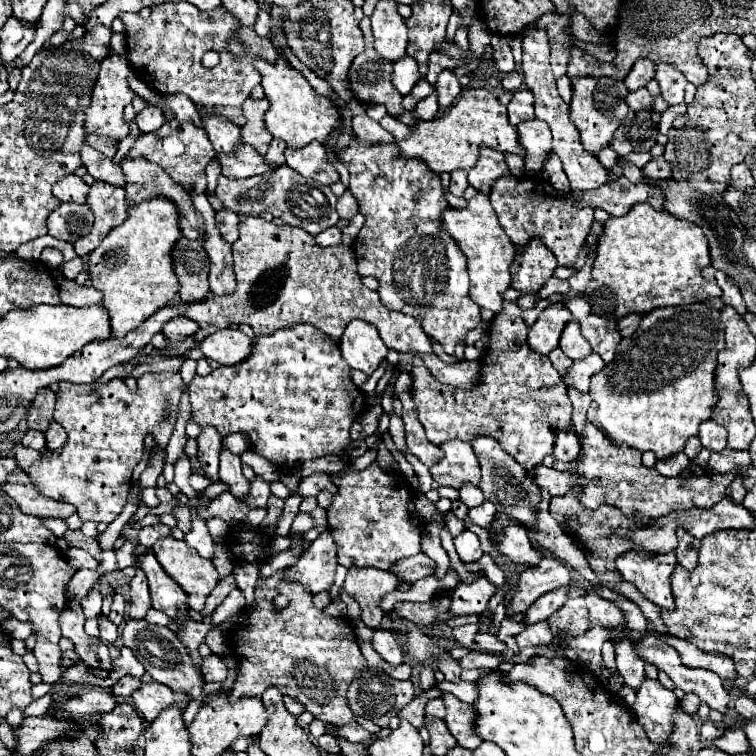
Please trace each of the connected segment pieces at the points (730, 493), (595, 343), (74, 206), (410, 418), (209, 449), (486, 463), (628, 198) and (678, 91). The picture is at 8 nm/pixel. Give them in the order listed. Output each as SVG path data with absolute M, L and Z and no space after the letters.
M737 477L735 479L735 483L731 483L729 487L727 487L727 497L729 499L733 499L733 503L741 503L743 501L743 497L745 497L745 487L743 487L743 483L741 483L741 479Z
M575 297L571 299L571 303L567 301L565 305L581 325L581 333L589 341L593 351L599 353L605 363L609 363L615 357L615 349L621 341L615 321L599 315L589 315L589 305L585 303L583 297Z
M61 203L49 217L47 217L47 229L49 235L63 241L77 241L91 233L93 227L93 213L89 205L79 203Z
M411 393L399 395L399 401L403 403L403 423L405 423L405 437L407 437L407 447L409 451L427 467L433 467L435 463L439 463L443 459L443 451L433 445L427 437L425 431L421 427L421 423L417 421L417 411L411 399Z
M203 427L199 437L197 437L197 459L201 469L205 471L205 475L217 483L219 481L219 473L217 473L217 463L219 463L219 451L221 451L221 441L223 437L217 435L217 431L213 431L213 427Z
M479 435L477 439L471 441L471 445L473 445L473 451L475 451L479 465L481 465L479 489L483 491L485 499L495 503L497 511L509 515L511 519L517 519L517 521L523 521L523 523L533 523L535 507L537 507L541 497L537 493L535 483L527 477L527 471L509 453L505 453L499 447L499 443L489 435Z
M625 177L605 183L605 187L585 191L581 199L577 199L577 207L603 209L611 217L623 217L635 203L647 201L653 209L663 211L663 193L659 187L651 187L647 183L631 183Z
M667 63L655 65L655 81L659 83L661 97L665 99L667 105L683 103L683 89L687 85L687 79L679 71L675 71L673 65Z

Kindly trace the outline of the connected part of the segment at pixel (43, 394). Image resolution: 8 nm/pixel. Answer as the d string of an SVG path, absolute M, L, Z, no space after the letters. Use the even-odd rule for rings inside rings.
M41 389L27 411L29 429L47 431L49 423L53 421L53 409L55 409L55 393L51 389Z

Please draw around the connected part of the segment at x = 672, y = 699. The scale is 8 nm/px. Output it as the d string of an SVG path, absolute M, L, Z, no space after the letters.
M645 677L645 683L637 687L637 721L643 725L647 737L661 745L667 741L673 729L673 715L677 711L677 697L673 691L665 689L657 679Z

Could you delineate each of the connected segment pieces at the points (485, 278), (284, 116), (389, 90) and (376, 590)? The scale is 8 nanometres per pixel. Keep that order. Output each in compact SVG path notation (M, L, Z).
M477 193L473 199L469 199L469 205L463 209L453 209L449 207L443 215L443 225L441 225L453 241L459 245L459 249L467 257L467 271L471 277L471 289L469 297L485 309L491 309L493 313L501 311L503 303L503 293L507 291L511 277L509 277L509 267L515 259L515 247L509 243L509 237L505 235L503 227L497 221L497 215L489 203L489 197L483 193Z
M255 59L253 65L261 71L263 75L263 89L265 95L271 101L271 109L265 115L265 125L271 131L271 135L275 139L283 139L287 141L287 147L305 147L311 141L319 141L323 145L327 145L329 135L339 127L339 109L333 105L331 99L319 95L309 83L307 79L293 69L289 63L285 63L283 59L277 59L277 63L267 63L265 59Z
M363 17L359 21L359 27L365 37L365 51L355 57L351 69L349 69L349 83L351 91L357 95L359 101L371 105L371 103L383 103L389 111L389 115L397 117L401 113L401 95L391 83L393 75L393 63L381 59L377 51L373 49L373 35L371 35L371 21L369 17Z
M351 567L347 571L347 579L343 583L345 591L361 605L361 621L371 627L379 629L383 611L379 609L379 601L385 593L395 591L399 579L393 573L375 569L375 567Z

